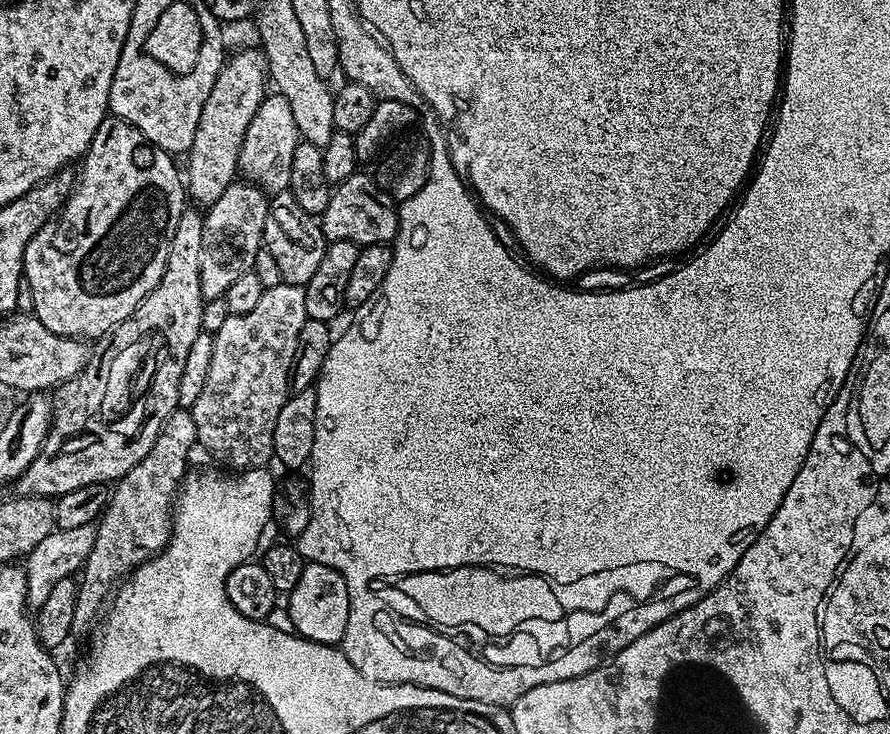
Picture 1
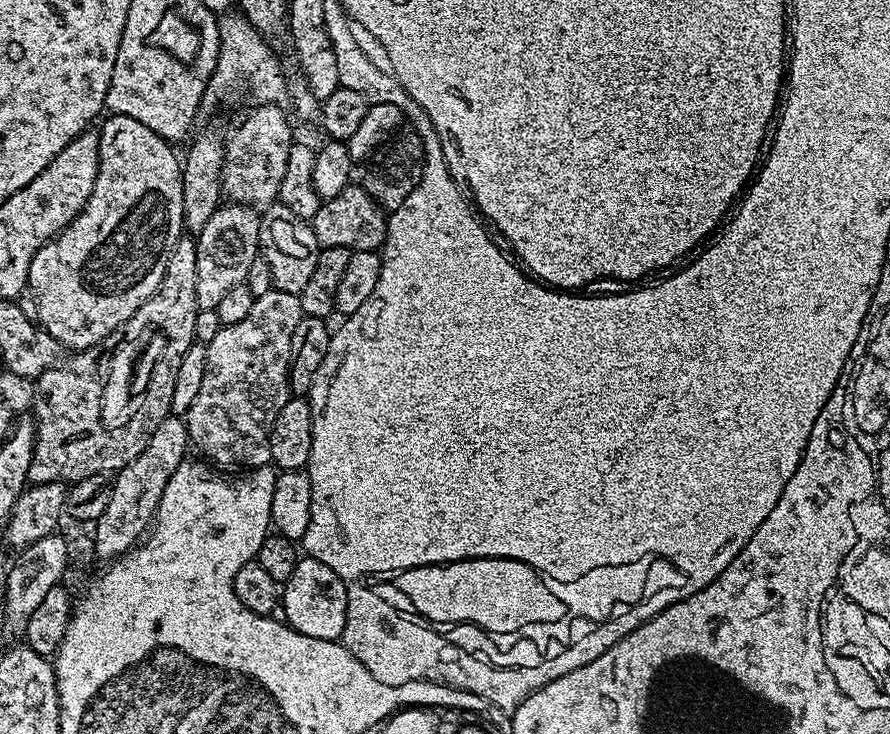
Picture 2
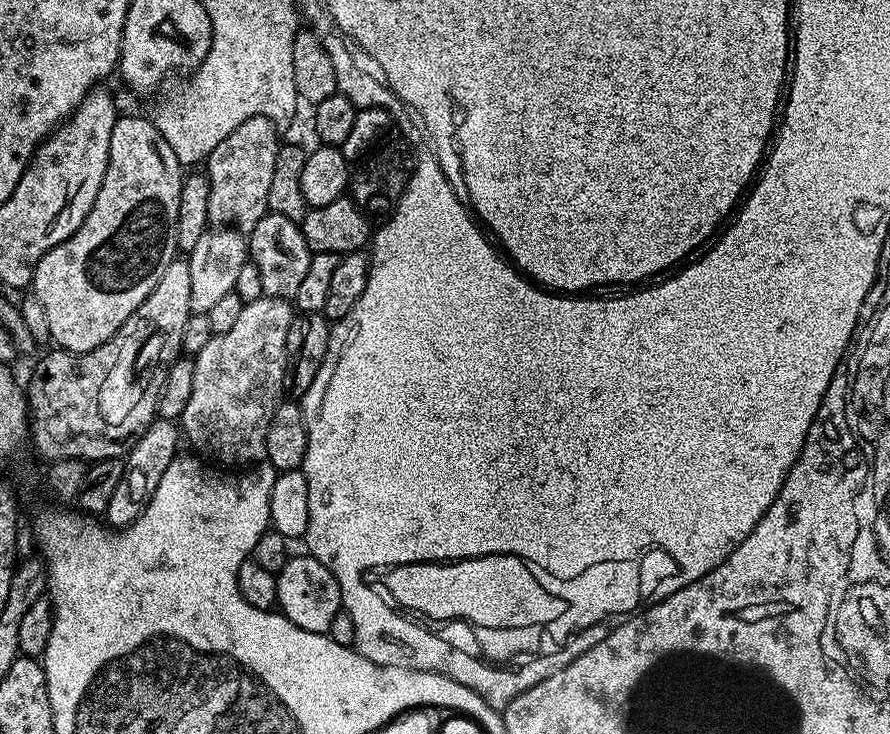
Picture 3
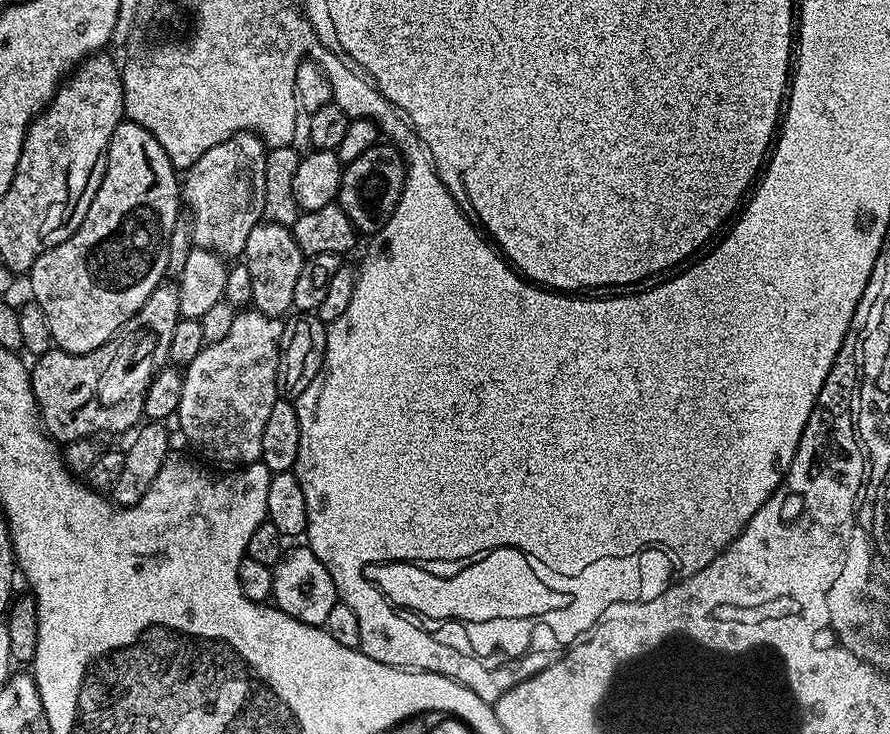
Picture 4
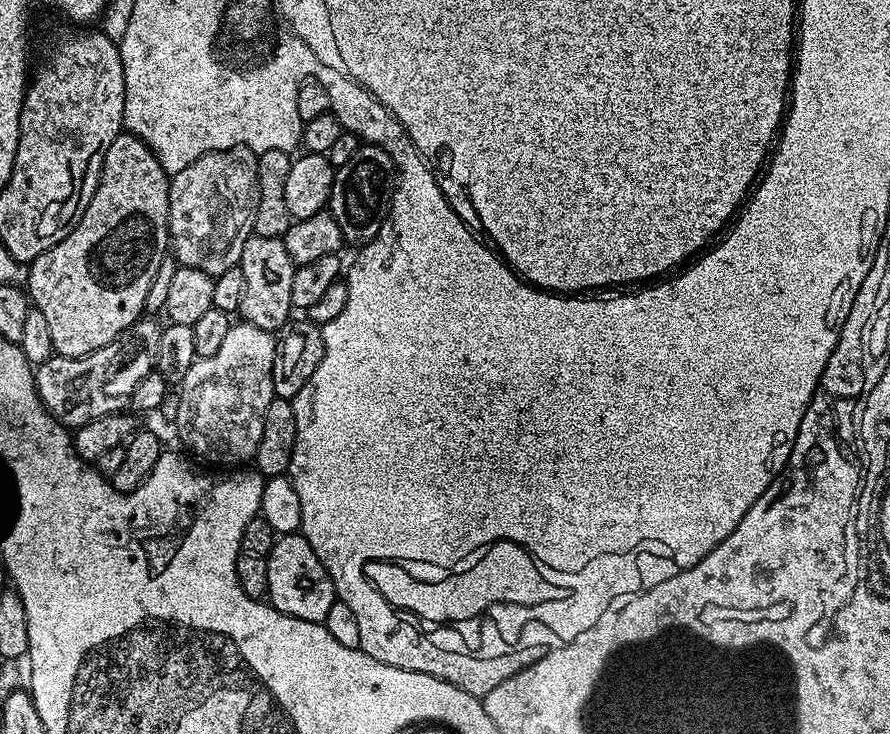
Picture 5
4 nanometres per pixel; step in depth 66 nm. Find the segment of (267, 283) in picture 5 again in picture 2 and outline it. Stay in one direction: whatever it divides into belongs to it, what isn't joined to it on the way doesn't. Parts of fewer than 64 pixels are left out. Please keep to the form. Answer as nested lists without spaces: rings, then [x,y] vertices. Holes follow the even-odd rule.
[[[279,202],[263,209],[260,216],[260,251],[258,253],[266,266],[270,266],[270,278],[275,291],[299,296],[306,282],[314,275],[314,266],[318,266],[318,254],[321,246],[318,238],[314,238],[311,223]]]

